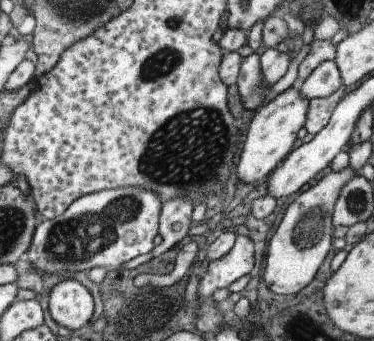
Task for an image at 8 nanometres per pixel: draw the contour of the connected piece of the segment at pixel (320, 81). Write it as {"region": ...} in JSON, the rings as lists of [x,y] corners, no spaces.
{"region":[[[333,59],[318,65],[302,83],[300,92],[307,99],[326,98],[335,93],[341,86],[342,77]]]}

